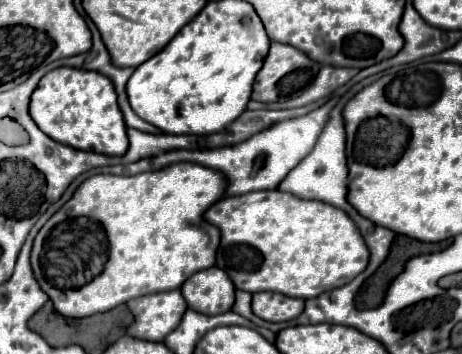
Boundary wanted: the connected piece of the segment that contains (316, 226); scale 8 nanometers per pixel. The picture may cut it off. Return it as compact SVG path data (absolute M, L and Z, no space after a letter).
M262 190L220 198L208 208L208 212L204 212L204 220L214 224L222 236L216 266L228 274L236 290L244 290L250 294L268 290L308 300L322 292L348 284L368 266L366 244L364 240L360 240L360 232L356 232L356 226L344 212L332 208L330 204L296 198L288 192Z

